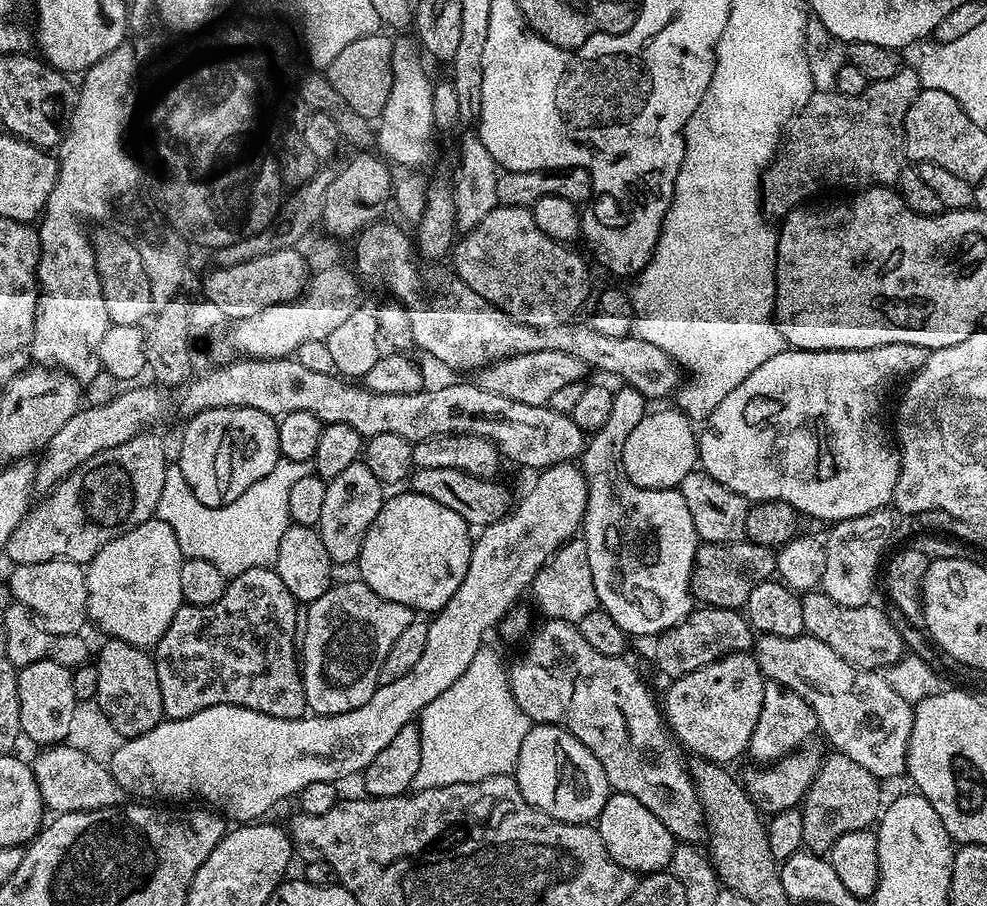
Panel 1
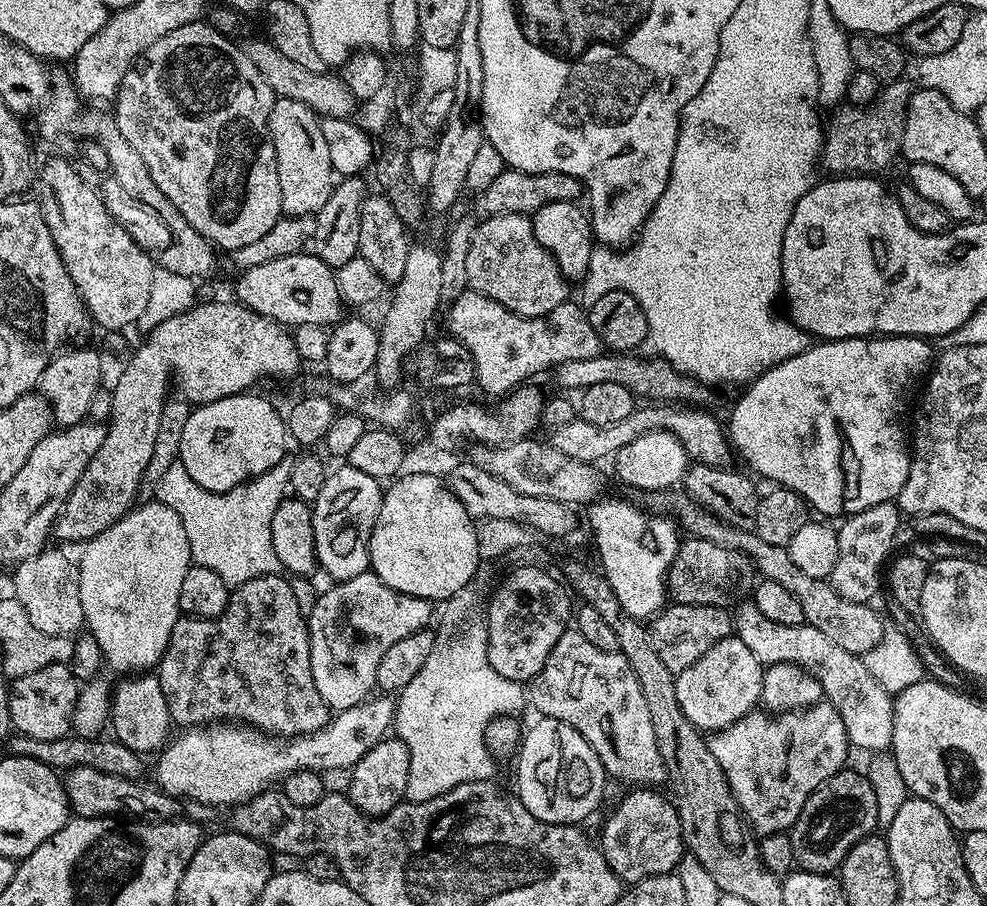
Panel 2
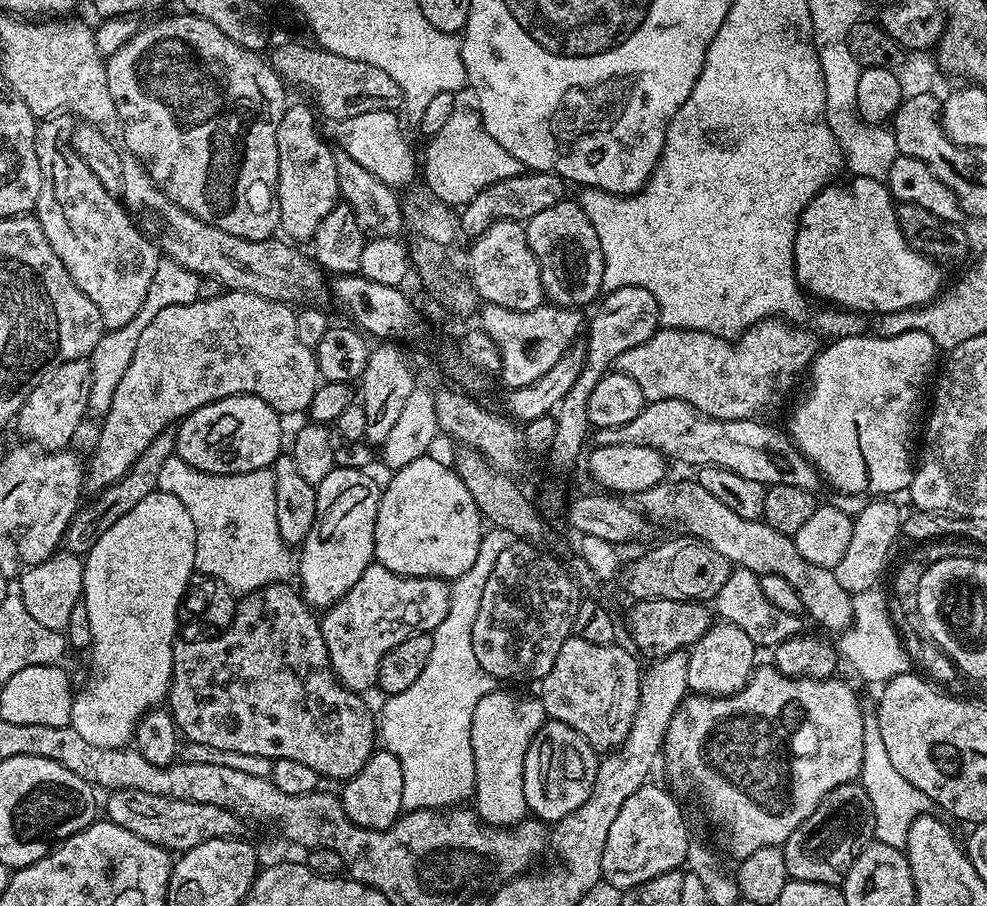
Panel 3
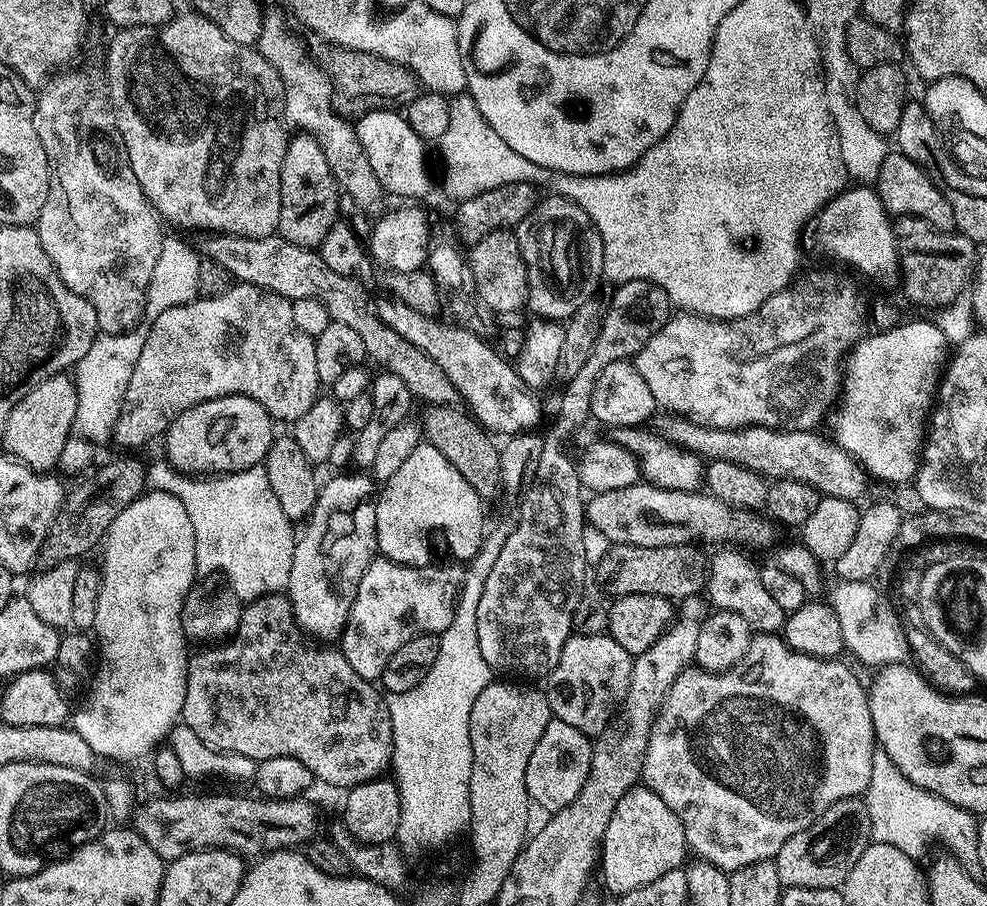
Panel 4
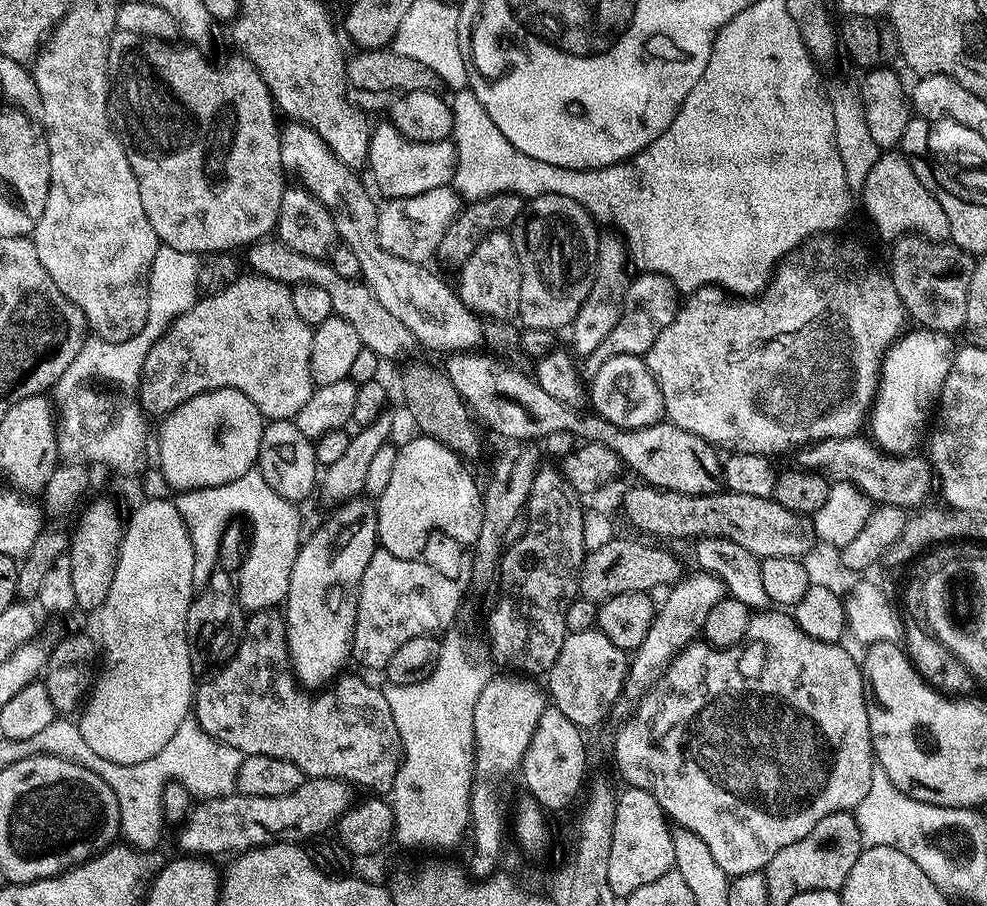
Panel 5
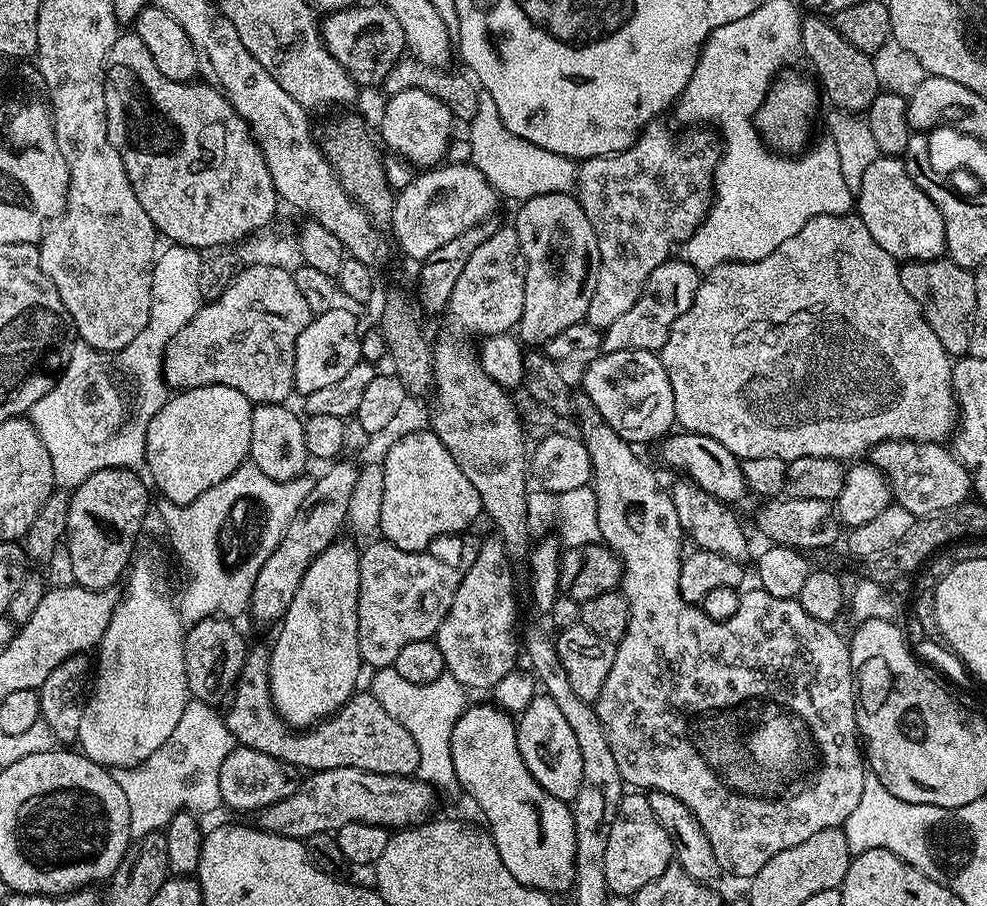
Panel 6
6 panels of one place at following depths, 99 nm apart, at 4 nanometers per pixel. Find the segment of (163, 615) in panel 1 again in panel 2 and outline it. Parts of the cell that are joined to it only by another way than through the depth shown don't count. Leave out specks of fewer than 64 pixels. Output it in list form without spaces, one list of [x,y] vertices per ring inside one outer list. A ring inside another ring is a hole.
[[[142,504],[133,507],[132,511],[114,522],[114,526],[87,541],[83,545],[84,553],[78,556],[78,590],[82,594],[82,614],[87,631],[98,638],[105,665],[119,674],[140,674],[159,665],[170,642],[170,634],[182,616],[178,602],[182,578],[186,578],[186,570],[193,565],[182,518],[178,518],[178,514],[174,514],[174,510],[165,504]]]

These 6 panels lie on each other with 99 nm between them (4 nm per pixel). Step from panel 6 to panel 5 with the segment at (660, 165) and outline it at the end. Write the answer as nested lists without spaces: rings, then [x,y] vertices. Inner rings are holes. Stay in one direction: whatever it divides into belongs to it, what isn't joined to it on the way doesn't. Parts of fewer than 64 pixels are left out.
[[[606,234],[600,236],[594,282],[590,286],[590,294],[586,294],[586,302],[582,302],[578,314],[572,319],[570,325],[573,348],[571,351],[580,358],[589,356],[605,340],[606,334],[610,334],[610,330],[614,330],[614,326],[618,326],[620,310],[630,283],[630,275],[628,276],[630,252],[625,241],[619,235],[616,236],[606,236]]]

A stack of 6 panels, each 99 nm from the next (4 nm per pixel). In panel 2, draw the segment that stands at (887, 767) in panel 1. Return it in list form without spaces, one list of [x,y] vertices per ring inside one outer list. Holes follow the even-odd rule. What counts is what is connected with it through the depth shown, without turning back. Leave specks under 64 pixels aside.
[[[751,602],[737,603],[734,608],[734,634],[754,653],[754,658],[765,666],[778,662],[790,662],[805,668],[822,686],[824,700],[831,702],[842,718],[849,745],[853,749],[865,748],[868,754],[880,754],[891,749],[894,714],[893,697],[882,688],[877,678],[870,674],[863,659],[842,646],[834,646],[822,630],[802,623],[798,626],[782,626],[763,616],[758,606]]]

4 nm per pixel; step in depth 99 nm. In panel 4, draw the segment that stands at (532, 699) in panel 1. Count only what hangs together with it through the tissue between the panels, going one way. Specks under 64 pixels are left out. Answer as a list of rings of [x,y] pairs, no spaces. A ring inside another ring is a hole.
[[[607,634],[569,636],[566,646],[562,646],[558,666],[554,666],[552,673],[546,677],[546,693],[553,717],[574,726],[574,730],[582,730],[584,736],[595,738],[623,705],[624,695],[630,686],[633,659]]]

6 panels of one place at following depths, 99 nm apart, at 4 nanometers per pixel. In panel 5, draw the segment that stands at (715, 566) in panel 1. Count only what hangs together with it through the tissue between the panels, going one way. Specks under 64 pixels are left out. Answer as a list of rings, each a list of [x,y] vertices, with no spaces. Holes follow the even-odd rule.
[[[613,538],[585,555],[580,567],[578,592],[583,599],[593,600],[598,606],[603,600],[614,598],[614,594],[651,593],[652,588],[663,589],[675,584],[681,575],[682,569],[674,553],[667,552],[664,548],[647,548],[636,540]]]

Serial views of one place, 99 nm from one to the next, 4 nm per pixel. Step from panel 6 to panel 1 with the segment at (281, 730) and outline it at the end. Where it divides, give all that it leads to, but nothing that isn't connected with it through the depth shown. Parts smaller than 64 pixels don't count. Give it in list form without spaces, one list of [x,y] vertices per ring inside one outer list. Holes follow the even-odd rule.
[[[275,567],[255,568],[229,579],[218,602],[210,606],[183,603],[174,614],[166,634],[154,646],[158,670],[158,686],[162,686],[162,706],[169,720],[185,720],[210,706],[238,706],[277,716],[299,720],[305,715],[308,703],[304,697],[302,664],[298,659],[298,602],[286,590],[286,582]]]

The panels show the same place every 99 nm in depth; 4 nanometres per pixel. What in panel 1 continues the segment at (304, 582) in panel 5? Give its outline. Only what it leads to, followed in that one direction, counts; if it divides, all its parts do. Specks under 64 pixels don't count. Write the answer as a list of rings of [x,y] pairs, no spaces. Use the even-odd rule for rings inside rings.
[[[362,462],[346,466],[338,478],[327,481],[326,503],[322,505],[322,518],[318,531],[322,542],[326,542],[326,550],[330,554],[333,565],[348,564],[359,561],[362,542],[374,522],[378,518],[378,510],[386,499],[385,489],[370,474],[370,470]]]

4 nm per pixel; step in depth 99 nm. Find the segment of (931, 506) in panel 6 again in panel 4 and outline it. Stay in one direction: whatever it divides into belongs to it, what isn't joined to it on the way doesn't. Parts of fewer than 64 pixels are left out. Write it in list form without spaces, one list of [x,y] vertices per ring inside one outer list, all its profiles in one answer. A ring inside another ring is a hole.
[[[668,418],[665,422],[664,428],[662,427],[663,435],[667,436],[668,439],[675,441],[676,444],[683,445],[684,448],[703,456],[705,461],[711,462],[714,460],[721,460],[722,462],[734,462],[738,466],[746,466],[759,473],[760,476],[765,478],[771,478],[773,481],[783,480],[785,478],[789,480],[801,480],[806,482],[810,486],[814,486],[816,491],[820,493],[821,496],[833,496],[834,498],[842,498],[843,500],[851,500],[853,502],[859,501],[859,496],[863,494],[868,488],[868,481],[870,481],[870,476],[868,472],[865,471],[863,465],[859,461],[855,460],[850,453],[844,449],[840,444],[837,444],[835,439],[829,438],[828,440],[824,436],[819,436],[821,433],[819,431],[813,430],[810,432],[803,432],[802,430],[794,430],[793,432],[779,432],[776,428],[707,428],[701,424],[695,424],[692,420],[685,420],[683,418]]]

